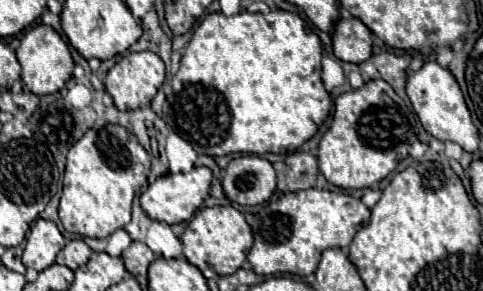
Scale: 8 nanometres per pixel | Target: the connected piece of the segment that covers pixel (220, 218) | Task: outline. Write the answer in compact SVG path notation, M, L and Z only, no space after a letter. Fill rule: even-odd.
M203 207L187 225L181 235L185 257L191 265L205 271L207 265L217 275L233 275L247 261L247 253L253 247L253 233L245 221L245 215L233 207Z

